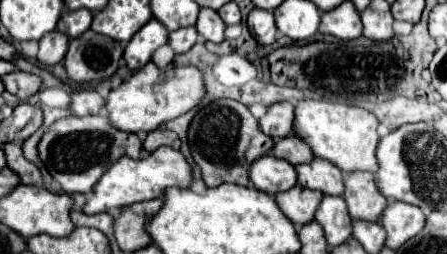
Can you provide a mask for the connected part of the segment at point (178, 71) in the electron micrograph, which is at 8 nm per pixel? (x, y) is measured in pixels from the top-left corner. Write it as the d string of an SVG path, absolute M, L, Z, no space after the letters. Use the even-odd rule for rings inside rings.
M148 63L144 69L136 71L130 79L120 83L106 97L106 115L112 127L128 133L148 133L158 125L180 117L200 103L204 95L202 75L196 67L172 67L168 71L160 71L154 63Z

